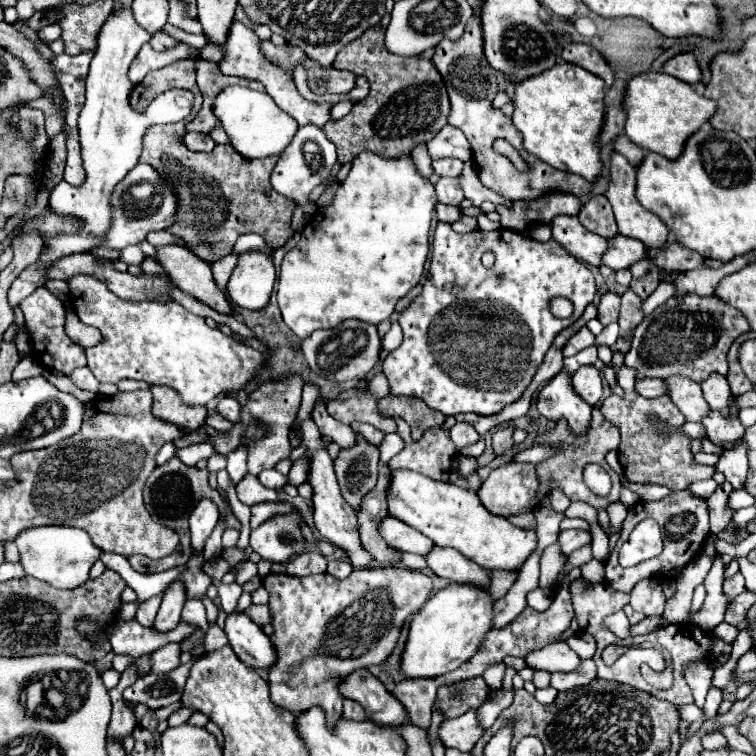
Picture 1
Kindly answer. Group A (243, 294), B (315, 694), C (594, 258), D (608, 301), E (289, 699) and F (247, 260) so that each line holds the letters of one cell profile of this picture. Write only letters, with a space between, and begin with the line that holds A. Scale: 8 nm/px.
A F
B E
C
D

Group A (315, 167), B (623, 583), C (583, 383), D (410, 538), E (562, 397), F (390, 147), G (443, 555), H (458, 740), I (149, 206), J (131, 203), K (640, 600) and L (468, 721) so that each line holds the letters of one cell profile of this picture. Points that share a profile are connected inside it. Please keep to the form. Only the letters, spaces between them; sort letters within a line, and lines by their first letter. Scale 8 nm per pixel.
A
B
C
D
E
F
G
H L
I J
K

